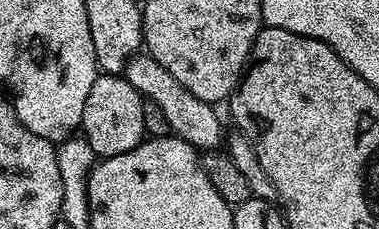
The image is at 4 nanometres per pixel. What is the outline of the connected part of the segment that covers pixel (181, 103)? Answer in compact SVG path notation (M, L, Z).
M148 55L132 57L125 64L123 76L127 79L127 83L131 83L131 87L135 87L135 91L141 93L144 100L155 103L163 111L167 123L170 124L172 136L191 143L198 151L213 151L220 146L217 145L220 141L222 144L221 117L213 110L216 108L208 101L195 99L195 95L191 95L191 91L187 91L187 87L183 87L183 83L179 83L175 75L171 75L171 71L159 67L159 63L155 63L153 57Z

